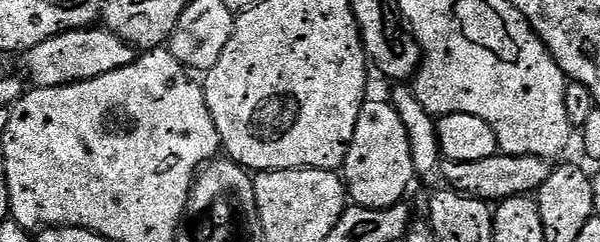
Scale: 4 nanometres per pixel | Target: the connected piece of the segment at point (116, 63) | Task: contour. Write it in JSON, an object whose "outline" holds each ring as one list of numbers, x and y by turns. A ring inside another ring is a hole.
{"outline":[[103,27,71,29,69,33,59,33,48,41,38,43,38,47,23,54,25,73,23,76,29,86,37,89,73,85,79,81,98,79,98,75,106,75,110,71,126,67,134,63,137,56,137,50,133,46,109,29]]}

